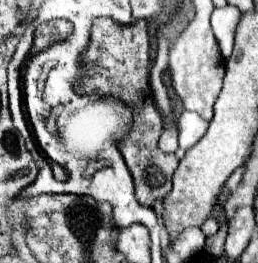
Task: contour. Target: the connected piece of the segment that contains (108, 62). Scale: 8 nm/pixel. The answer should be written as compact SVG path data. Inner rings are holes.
M99 17L93 21L91 43L87 53L83 55L83 63L87 65L87 77L79 91L113 95L133 109L133 127L129 131L129 137L119 143L119 151L125 157L125 163L135 179L137 199L143 205L153 205L157 199L163 199L171 191L171 177L179 165L179 159L171 153L163 153L157 145L163 121L153 105L153 95L149 87L149 65L117 65L117 25L105 23L113 23L113 19Z

